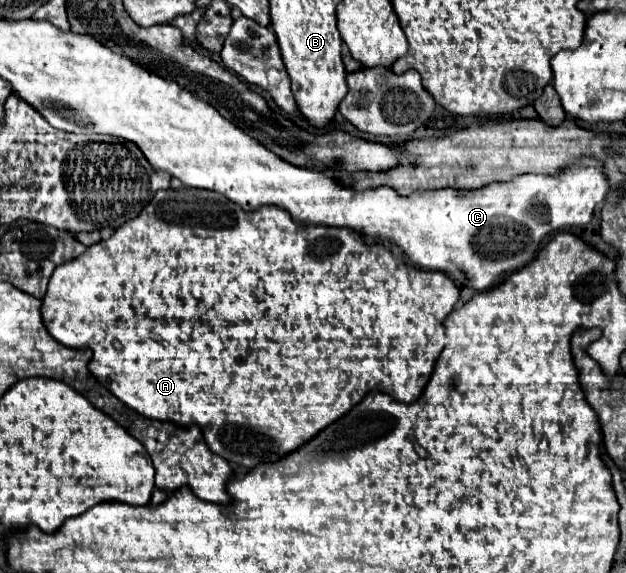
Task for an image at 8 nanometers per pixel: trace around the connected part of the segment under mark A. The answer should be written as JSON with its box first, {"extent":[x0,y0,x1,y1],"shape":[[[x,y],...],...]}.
{"extent":[41,188,459,468],"shape":[[[167,188],[157,192],[143,212],[129,220],[129,224],[117,228],[111,238],[89,246],[81,256],[55,268],[47,294],[41,300],[41,316],[47,332],[57,342],[67,348],[89,348],[93,352],[89,364],[91,374],[123,404],[153,420],[167,420],[179,426],[197,424],[211,452],[223,456],[227,462],[253,468],[301,446],[321,428],[343,416],[353,404],[359,404],[371,390],[385,392],[399,402],[415,402],[429,382],[433,364],[445,346],[443,320],[457,300],[459,290],[443,272],[413,268],[405,260],[395,258],[383,244],[365,248],[365,244],[361,244],[353,232],[345,232],[345,228],[301,226],[283,208],[245,212],[217,192]]]}

